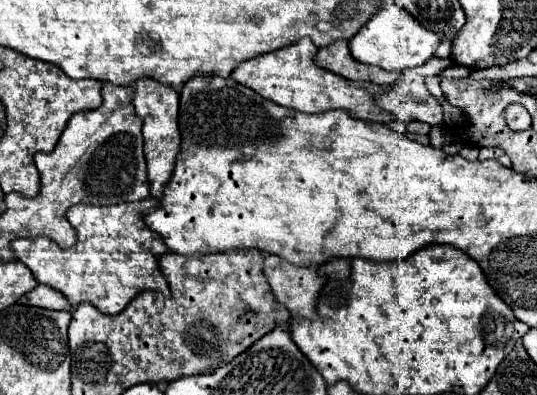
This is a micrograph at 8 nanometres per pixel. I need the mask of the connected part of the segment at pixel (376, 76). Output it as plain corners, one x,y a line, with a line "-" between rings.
336,40
326,48
320,48
316,54
316,64
320,68
326,68
334,74
340,74
348,80
366,80
374,84
396,84
400,80
400,72
388,72
380,66
372,64
362,64
352,58
348,42
346,40

